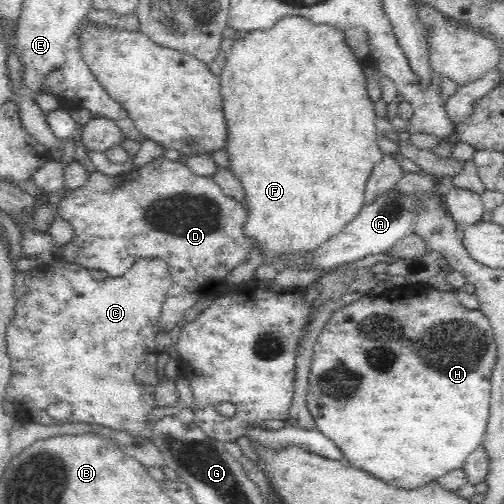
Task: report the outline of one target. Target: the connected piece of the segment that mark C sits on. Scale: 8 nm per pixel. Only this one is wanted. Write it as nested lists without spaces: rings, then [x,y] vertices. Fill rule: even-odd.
[[[140,258],[119,277],[106,277],[101,280],[95,280],[88,273],[86,267],[61,261],[56,259],[51,263],[46,263],[29,271],[19,271],[16,275],[14,284],[16,306],[15,315],[11,323],[7,326],[7,353],[11,360],[11,373],[9,384],[3,401],[12,403],[16,412],[16,419],[20,422],[36,422],[40,425],[58,425],[60,422],[52,419],[47,414],[48,406],[58,402],[67,402],[72,407],[72,415],[63,421],[63,423],[82,423],[86,427],[90,425],[100,425],[106,428],[128,432],[136,437],[144,437],[153,441],[152,428],[153,424],[148,423],[148,414],[158,408],[155,398],[155,388],[159,384],[158,375],[156,375],[156,356],[160,350],[156,348],[154,339],[159,330],[159,318],[163,307],[165,296],[171,284],[169,278],[168,266],[161,259]]]

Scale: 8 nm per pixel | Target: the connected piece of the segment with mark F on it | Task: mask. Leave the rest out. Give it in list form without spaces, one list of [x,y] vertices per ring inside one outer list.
[[[306,16],[281,17],[272,28],[250,31],[241,39],[234,40],[234,46],[226,54],[226,61],[219,74],[221,100],[223,103],[223,113],[227,121],[227,146],[226,154],[229,158],[229,170],[241,180],[242,188],[246,191],[247,216],[248,220],[244,224],[244,233],[251,237],[253,244],[259,246],[264,256],[266,264],[274,264],[276,267],[288,267],[297,270],[293,266],[283,266],[275,262],[275,258],[284,252],[293,253],[312,252],[329,237],[336,236],[351,220],[354,220],[360,209],[365,205],[366,182],[375,164],[380,162],[385,152],[382,152],[376,144],[374,102],[368,98],[366,86],[364,86],[364,74],[362,74],[362,64],[354,58],[350,46],[344,42],[344,32],[340,32],[343,27],[336,27],[330,24],[316,24],[308,20]]]

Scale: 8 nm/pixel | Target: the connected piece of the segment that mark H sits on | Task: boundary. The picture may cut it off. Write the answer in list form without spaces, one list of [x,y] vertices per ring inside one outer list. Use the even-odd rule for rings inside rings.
[[[415,283],[395,287],[385,294],[366,294],[332,313],[330,320],[324,325],[317,341],[313,344],[307,404],[308,411],[316,423],[316,429],[337,444],[338,449],[344,453],[348,465],[363,469],[372,476],[398,488],[420,488],[452,470],[462,468],[467,457],[480,448],[484,441],[491,408],[491,376],[495,361],[498,359],[498,348],[488,317],[484,316],[479,308],[466,308],[455,293],[455,291],[434,289],[428,283]]]

